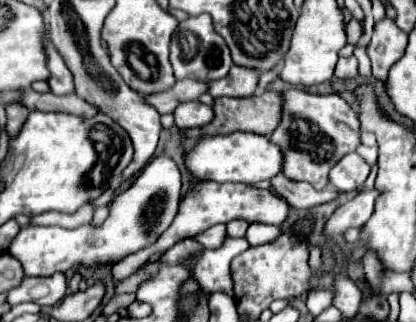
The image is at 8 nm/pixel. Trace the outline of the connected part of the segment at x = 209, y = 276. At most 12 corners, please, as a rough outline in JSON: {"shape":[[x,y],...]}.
{"shape":[[226,236],[216,250],[192,254],[190,266],[208,292],[234,298],[230,262],[248,248],[246,238]]}

